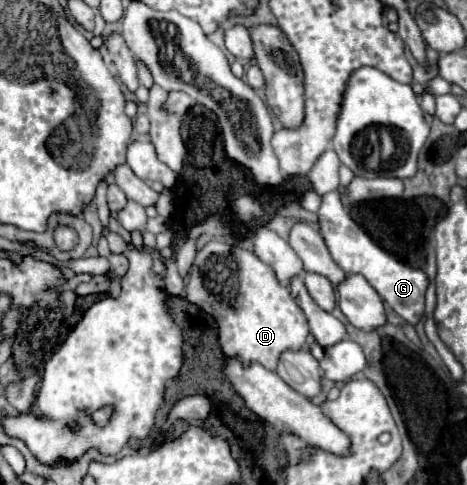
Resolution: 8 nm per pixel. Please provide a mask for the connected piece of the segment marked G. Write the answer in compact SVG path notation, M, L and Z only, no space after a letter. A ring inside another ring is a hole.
M338 191L326 193L322 197L322 205L318 211L320 217L320 233L332 253L332 259L346 271L346 273L360 273L376 291L378 295L410 325L416 325L424 315L424 295L428 289L428 275L422 269L410 267L392 255L388 255L380 245L357 224L346 207L340 201Z

